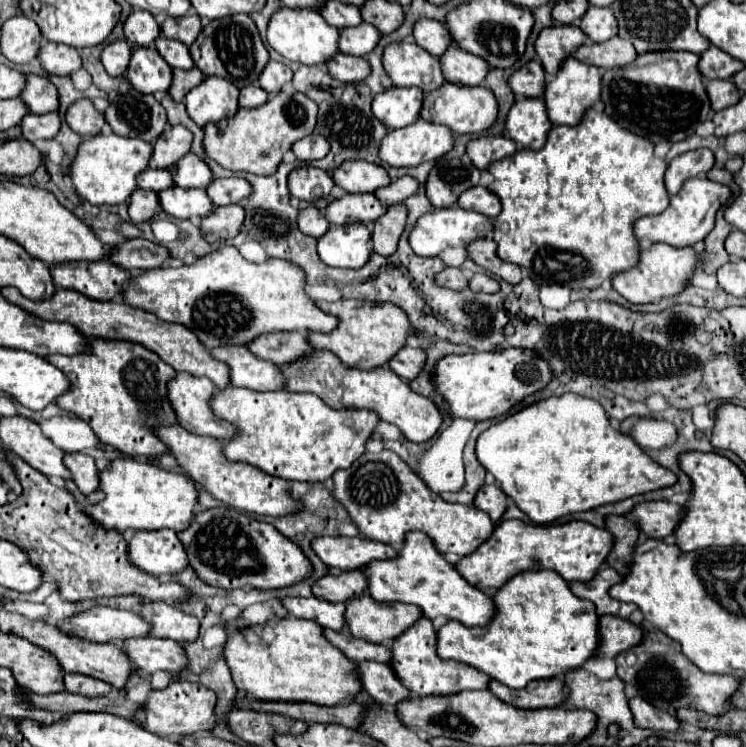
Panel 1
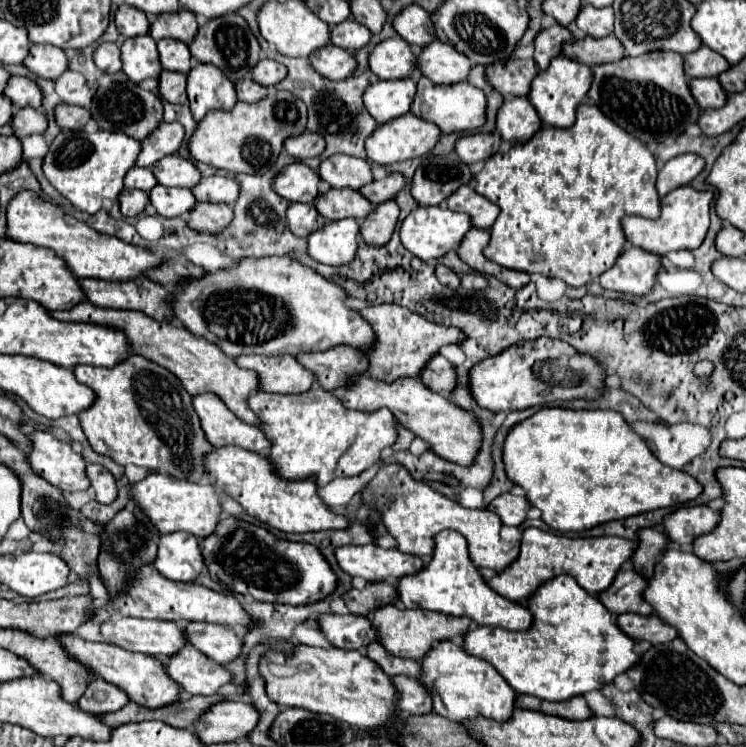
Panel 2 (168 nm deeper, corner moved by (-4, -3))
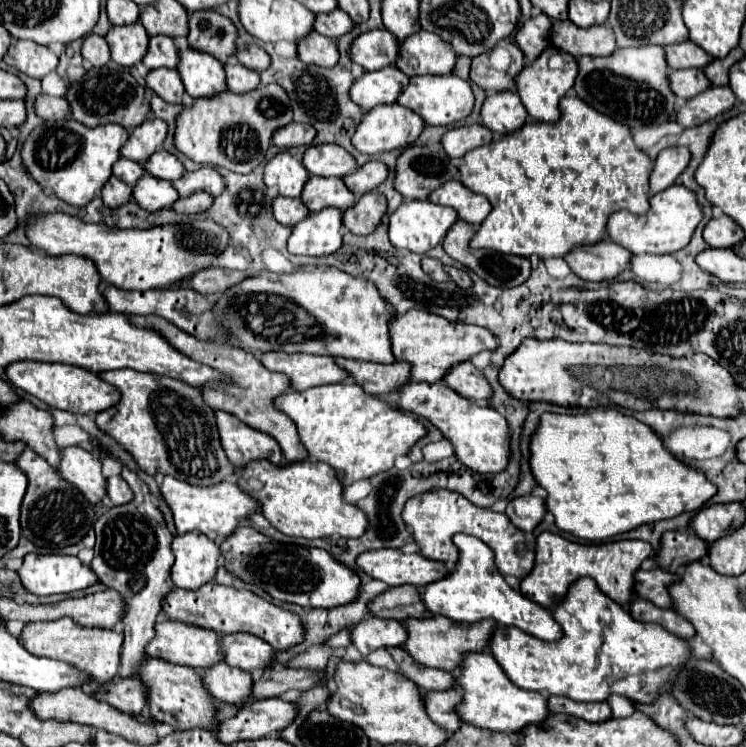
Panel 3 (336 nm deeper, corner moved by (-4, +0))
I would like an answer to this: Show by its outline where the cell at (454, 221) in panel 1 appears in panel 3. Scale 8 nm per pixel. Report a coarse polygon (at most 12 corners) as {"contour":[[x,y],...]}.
{"contour":[[405,201],[389,217],[397,249],[427,253],[459,219],[453,207]]}

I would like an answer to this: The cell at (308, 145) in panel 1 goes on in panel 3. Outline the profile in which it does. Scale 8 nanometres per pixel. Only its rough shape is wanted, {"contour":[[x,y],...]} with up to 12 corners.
{"contour":[[289,123],[273,135],[279,149],[311,145],[315,129]]}

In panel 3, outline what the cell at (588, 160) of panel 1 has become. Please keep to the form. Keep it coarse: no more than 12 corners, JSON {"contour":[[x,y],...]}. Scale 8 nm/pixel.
{"contour":[[565,95],[557,123],[477,147],[471,241],[565,257],[649,211],[629,127]]}

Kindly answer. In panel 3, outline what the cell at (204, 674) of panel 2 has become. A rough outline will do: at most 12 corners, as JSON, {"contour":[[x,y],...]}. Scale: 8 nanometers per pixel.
{"contour":[[225,661],[203,671],[203,683],[217,701],[249,701],[251,675]]}

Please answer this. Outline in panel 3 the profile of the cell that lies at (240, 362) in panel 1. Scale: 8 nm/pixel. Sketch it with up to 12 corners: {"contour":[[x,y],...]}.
{"contour":[[270,351],[261,365],[287,375],[293,391],[349,377],[333,357]]}

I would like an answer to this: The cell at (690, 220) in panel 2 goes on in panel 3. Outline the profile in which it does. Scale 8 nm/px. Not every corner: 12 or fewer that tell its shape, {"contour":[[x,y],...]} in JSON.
{"contour":[[683,185],[645,215],[613,213],[611,241],[633,255],[687,247],[703,211]]}

